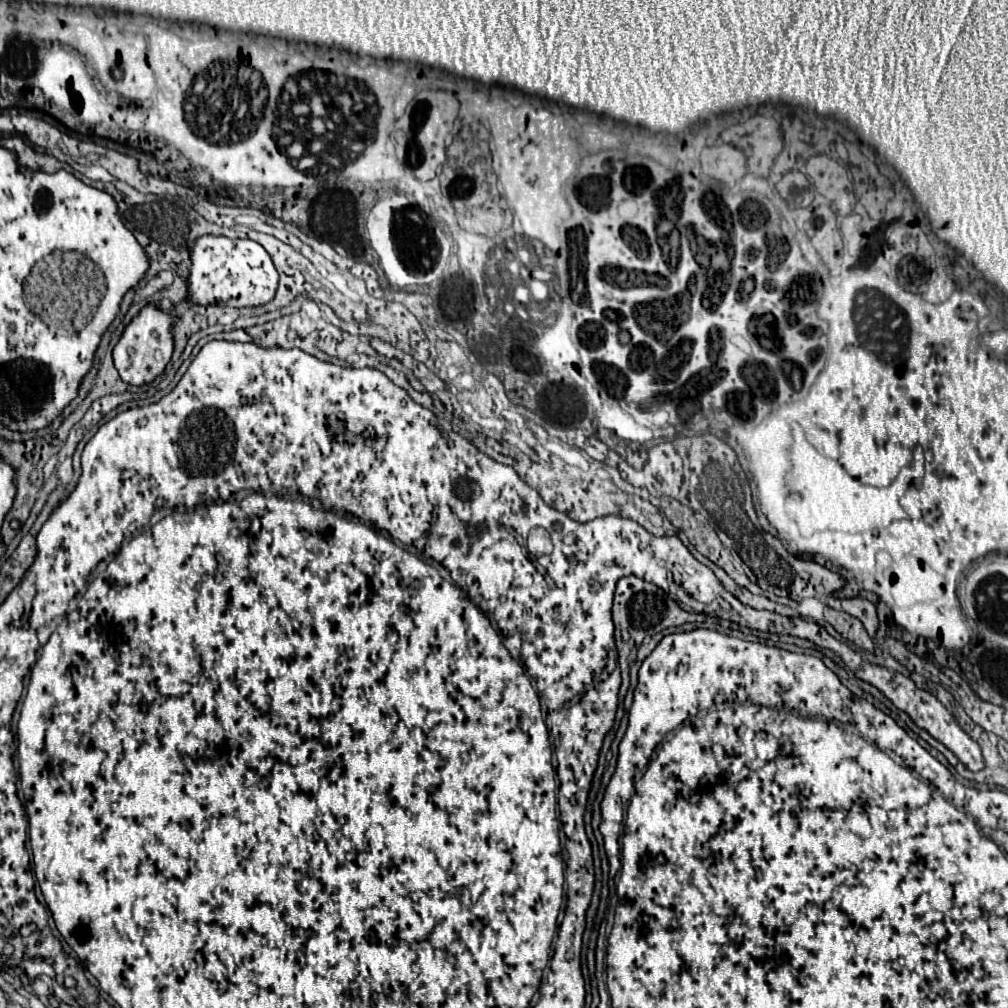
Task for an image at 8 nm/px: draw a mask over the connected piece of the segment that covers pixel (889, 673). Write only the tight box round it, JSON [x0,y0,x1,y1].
[809,622,985,772]

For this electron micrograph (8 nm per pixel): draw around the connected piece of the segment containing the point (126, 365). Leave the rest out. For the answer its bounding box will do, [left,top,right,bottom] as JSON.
[113,306,175,386]

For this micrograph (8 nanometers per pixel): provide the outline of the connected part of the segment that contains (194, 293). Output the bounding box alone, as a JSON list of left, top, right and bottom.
[189,236,279,306]

